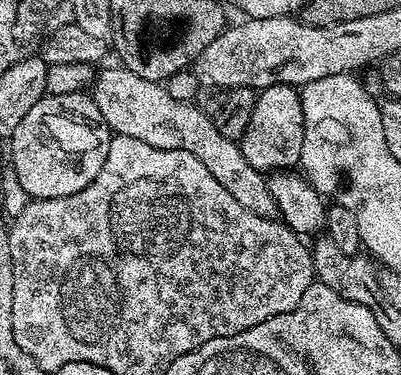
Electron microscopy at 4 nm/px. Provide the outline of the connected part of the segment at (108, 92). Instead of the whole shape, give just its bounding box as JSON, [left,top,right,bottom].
[91,66,278,218]

